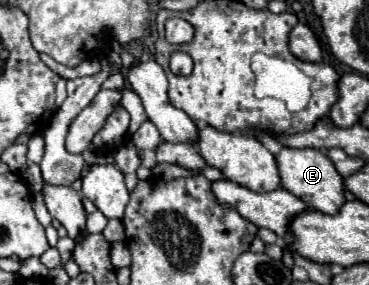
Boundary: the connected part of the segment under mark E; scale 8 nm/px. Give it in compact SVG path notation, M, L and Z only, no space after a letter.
M284 146L276 154L278 170L280 170L280 186L300 200L308 204L312 210L320 210L324 214L336 214L338 208L344 204L344 188L342 176L336 172L334 164L316 148L288 148Z

